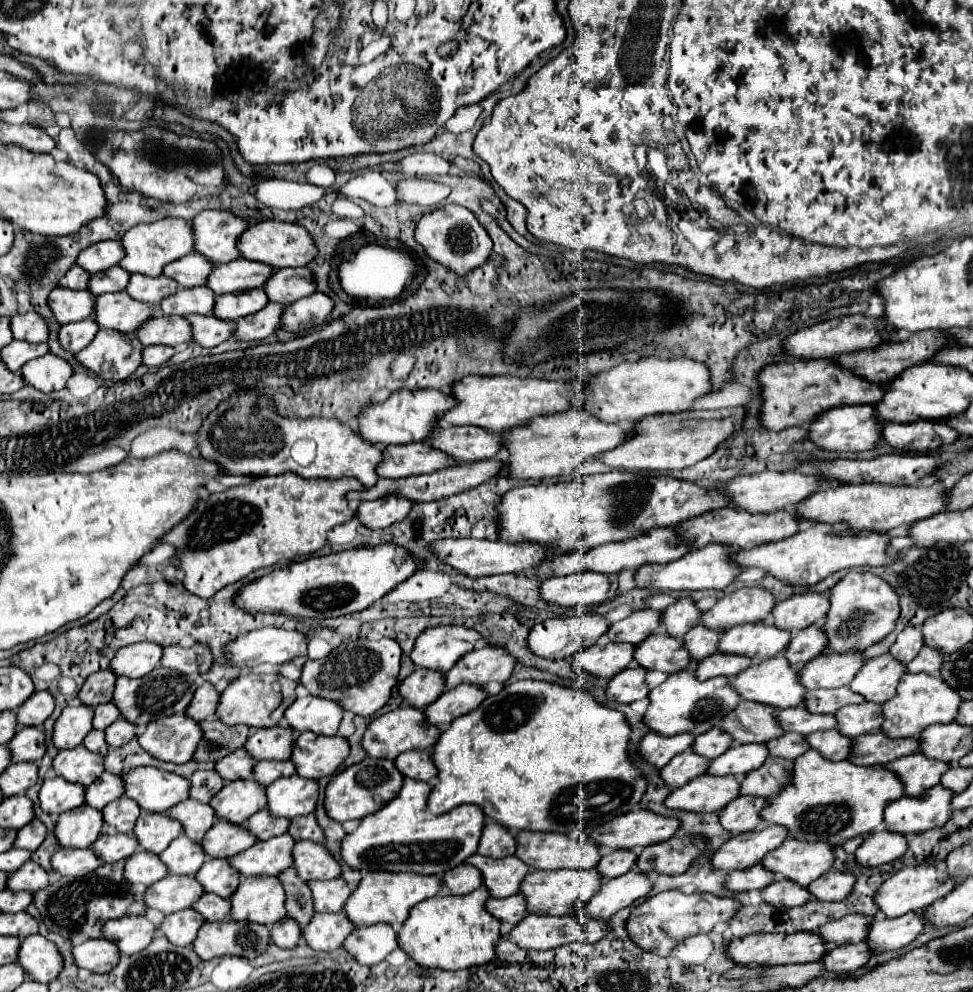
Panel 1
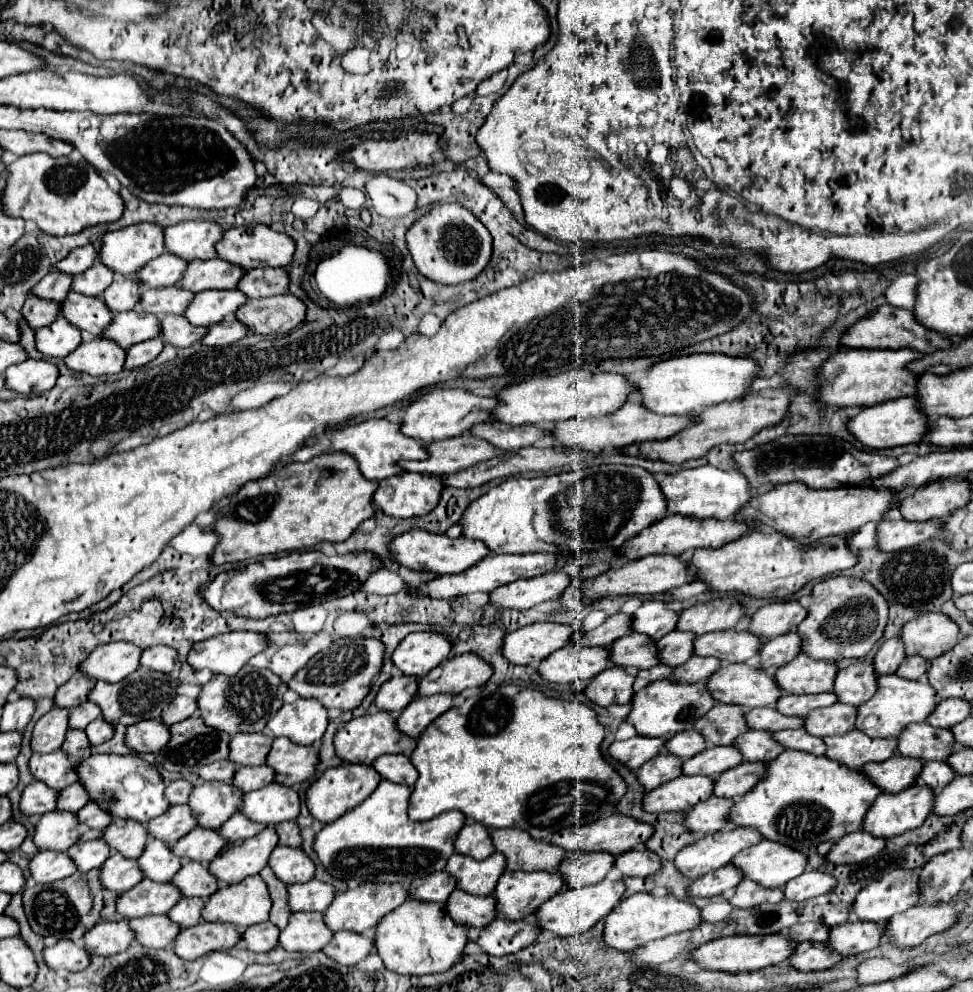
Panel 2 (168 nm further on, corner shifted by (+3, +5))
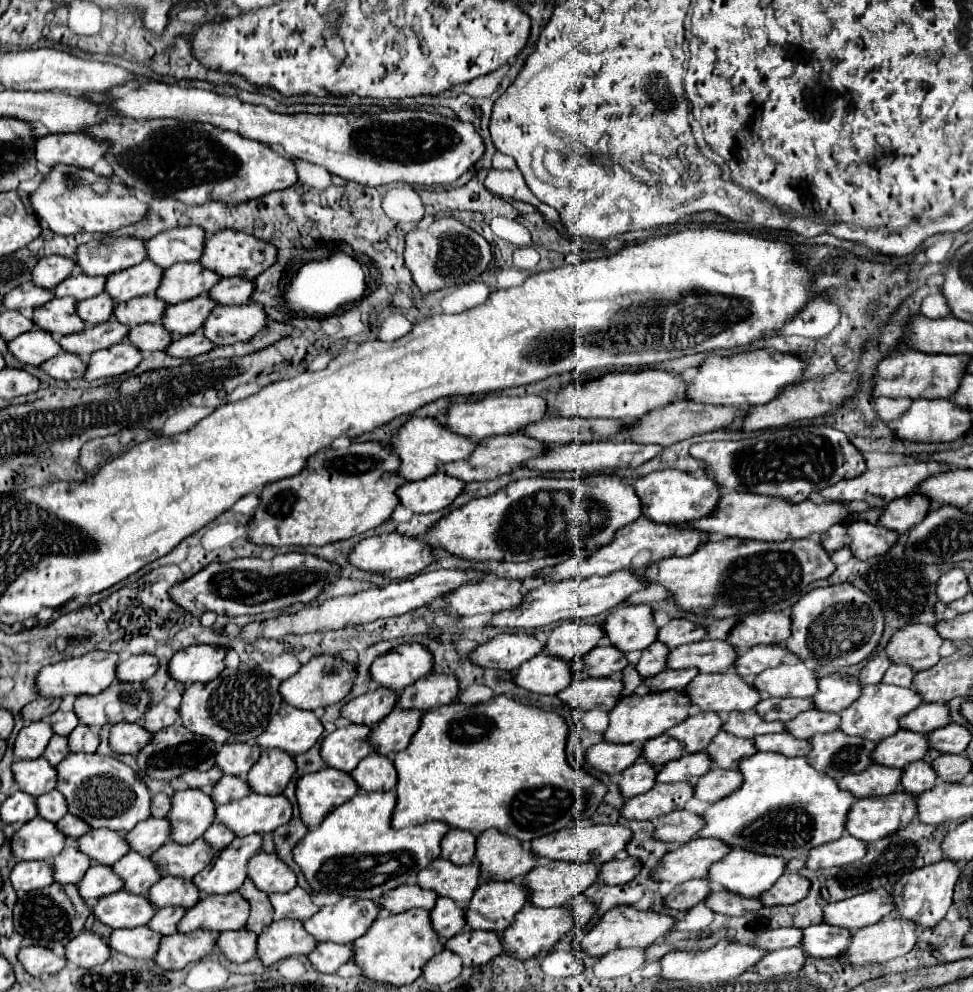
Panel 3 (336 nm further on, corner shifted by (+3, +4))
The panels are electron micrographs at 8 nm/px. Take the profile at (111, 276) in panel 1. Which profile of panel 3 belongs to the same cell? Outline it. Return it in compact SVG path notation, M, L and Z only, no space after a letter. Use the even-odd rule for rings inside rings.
M72 274L64 282L60 282L60 286L56 286L54 294L58 298L70 296L76 302L80 302L80 300L86 300L104 292L104 282L106 278L88 278L84 274Z

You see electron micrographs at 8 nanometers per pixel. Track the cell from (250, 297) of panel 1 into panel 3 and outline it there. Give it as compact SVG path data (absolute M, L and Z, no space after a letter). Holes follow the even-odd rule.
M206 294L180 302L180 304L170 304L164 310L162 326L170 334L176 334L176 336L192 334L198 328L202 328L204 320L208 318L208 314L212 312L214 306L216 306L216 302L212 302Z

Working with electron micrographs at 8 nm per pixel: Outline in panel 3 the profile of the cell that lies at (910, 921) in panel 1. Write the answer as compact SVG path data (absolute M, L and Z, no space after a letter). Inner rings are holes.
M818 924L804 928L804 942L802 950L812 958L834 958L842 950L846 950L850 942L850 932L830 926L830 924Z

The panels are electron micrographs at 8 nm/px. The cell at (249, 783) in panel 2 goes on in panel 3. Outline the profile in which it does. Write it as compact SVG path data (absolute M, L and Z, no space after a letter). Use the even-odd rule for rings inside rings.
M222 776L220 782L216 782L214 790L212 790L212 800L216 806L220 804L226 804L226 802L232 802L232 800L240 800L244 798L246 794L250 794L252 790L248 790L244 778L238 778L238 776Z

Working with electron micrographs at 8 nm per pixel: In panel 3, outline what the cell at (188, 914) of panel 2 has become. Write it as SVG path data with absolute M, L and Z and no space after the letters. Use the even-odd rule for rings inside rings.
M176 906L176 908L160 908L156 910L154 918L148 922L150 930L156 930L162 936L170 936L176 932L176 922L184 916L184 908Z

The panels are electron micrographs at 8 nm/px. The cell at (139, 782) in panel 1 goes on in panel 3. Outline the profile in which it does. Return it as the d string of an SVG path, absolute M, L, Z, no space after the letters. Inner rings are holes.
M68 754L68 758L64 758L56 770L56 790L64 794L68 812L88 822L90 828L128 832L150 816L152 794L148 792L146 784L132 772L132 768L118 762L116 758L100 754Z

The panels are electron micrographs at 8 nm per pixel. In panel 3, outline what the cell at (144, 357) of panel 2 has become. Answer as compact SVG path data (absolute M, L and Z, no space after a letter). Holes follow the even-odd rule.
M118 342L116 346L110 346L108 350L98 350L88 358L86 370L82 374L84 380L100 380L100 378L112 378L126 374L134 370L142 360L142 354L138 348L134 348L128 342Z

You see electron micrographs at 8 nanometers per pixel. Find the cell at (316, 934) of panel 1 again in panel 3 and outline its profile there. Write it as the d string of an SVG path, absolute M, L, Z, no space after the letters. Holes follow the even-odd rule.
M280 920L280 922L272 922L268 924L268 930L262 930L262 934L258 934L256 940L256 958L268 968L274 966L276 962L290 958L290 956L306 956L316 948L316 940L304 930L302 922L298 920Z

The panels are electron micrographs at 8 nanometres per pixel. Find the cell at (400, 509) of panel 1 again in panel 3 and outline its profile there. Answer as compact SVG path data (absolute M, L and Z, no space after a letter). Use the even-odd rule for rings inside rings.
M436 474L428 476L424 480L406 482L402 488L398 488L400 504L410 508L416 514L436 512L454 502L454 498L464 490L466 482L460 482L458 478L450 474Z

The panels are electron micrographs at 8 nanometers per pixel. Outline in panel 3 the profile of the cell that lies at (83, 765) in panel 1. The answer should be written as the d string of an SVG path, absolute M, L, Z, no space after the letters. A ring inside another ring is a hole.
M44 758L14 762L12 774L16 786L34 798L54 790L56 784L56 768L52 768Z

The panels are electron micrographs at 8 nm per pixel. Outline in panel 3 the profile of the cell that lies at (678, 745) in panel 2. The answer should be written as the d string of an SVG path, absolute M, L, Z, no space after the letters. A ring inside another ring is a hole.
M656 736L652 740L648 740L644 746L644 760L652 766L664 766L670 760L676 760L684 754L684 748L678 740L674 740L672 736Z

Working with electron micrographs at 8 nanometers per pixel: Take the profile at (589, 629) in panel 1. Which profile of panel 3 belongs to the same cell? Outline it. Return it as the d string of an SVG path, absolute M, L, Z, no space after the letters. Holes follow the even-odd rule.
M498 634L490 642L470 652L470 662L492 670L516 670L528 658L534 658L542 650L542 642L532 634Z

